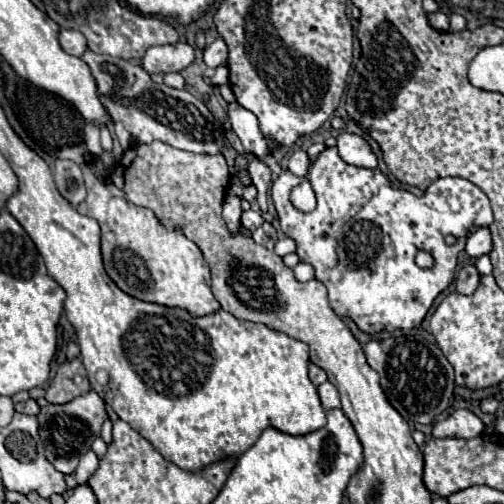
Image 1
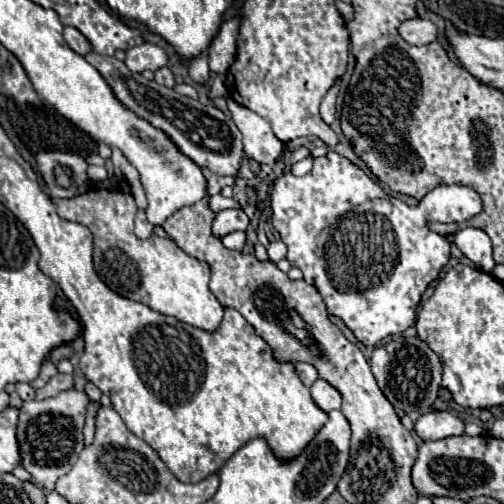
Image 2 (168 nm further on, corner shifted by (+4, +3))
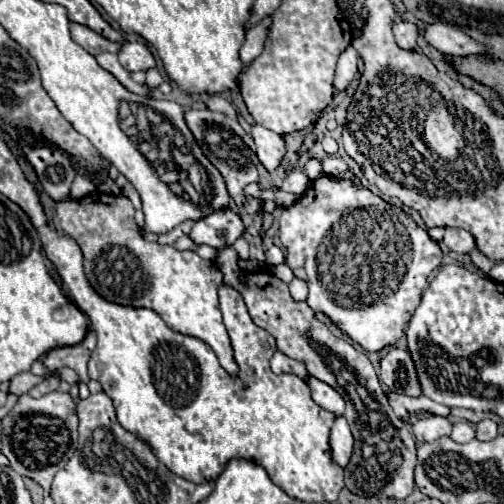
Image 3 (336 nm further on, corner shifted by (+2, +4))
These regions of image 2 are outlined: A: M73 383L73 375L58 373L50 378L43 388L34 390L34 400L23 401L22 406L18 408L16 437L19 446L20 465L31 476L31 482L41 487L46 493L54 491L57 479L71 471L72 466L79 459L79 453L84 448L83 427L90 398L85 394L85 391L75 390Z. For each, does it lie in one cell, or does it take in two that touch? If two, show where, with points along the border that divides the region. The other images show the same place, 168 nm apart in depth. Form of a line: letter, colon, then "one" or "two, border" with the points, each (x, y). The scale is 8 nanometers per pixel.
A: two, border (72, 387), (58, 391), (46, 398), (34, 399)

